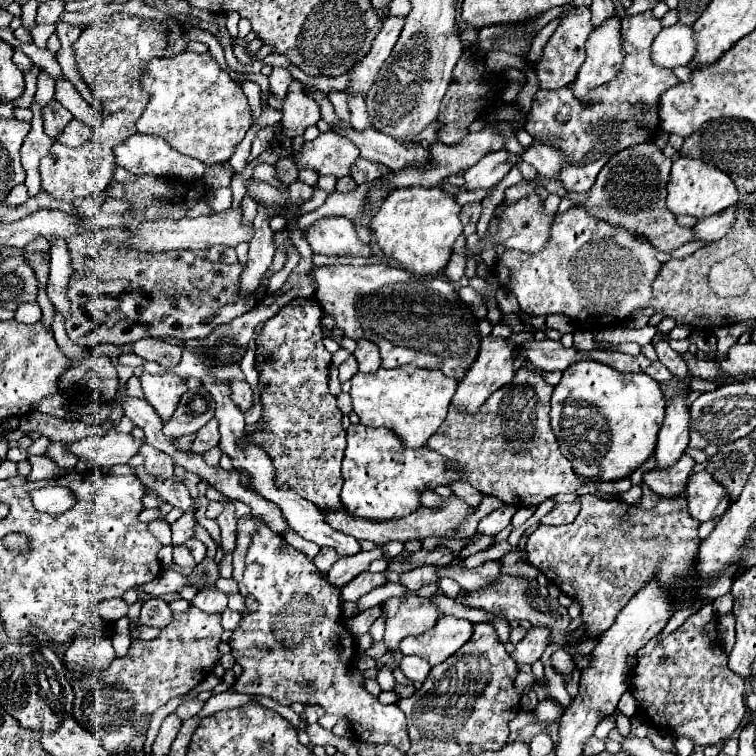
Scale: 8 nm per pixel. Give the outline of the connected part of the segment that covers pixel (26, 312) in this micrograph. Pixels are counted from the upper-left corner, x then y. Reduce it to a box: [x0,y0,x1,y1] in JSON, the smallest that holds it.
[16,302,42,324]

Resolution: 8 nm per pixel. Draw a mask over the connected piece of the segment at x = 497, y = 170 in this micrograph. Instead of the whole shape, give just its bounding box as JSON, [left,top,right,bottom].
[464,148,518,190]

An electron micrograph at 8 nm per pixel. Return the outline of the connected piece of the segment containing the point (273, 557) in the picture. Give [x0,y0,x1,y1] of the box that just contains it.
[230,516,410,752]

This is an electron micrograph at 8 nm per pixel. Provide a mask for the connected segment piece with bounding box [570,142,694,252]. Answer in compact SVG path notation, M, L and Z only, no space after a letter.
M654 142L630 146L610 158L610 168L600 170L594 186L586 194L572 194L572 206L582 206L590 216L612 226L626 228L636 236L646 238L656 250L670 252L694 238L692 228L676 224L674 214L666 208L666 184L670 178L672 160L664 156Z

